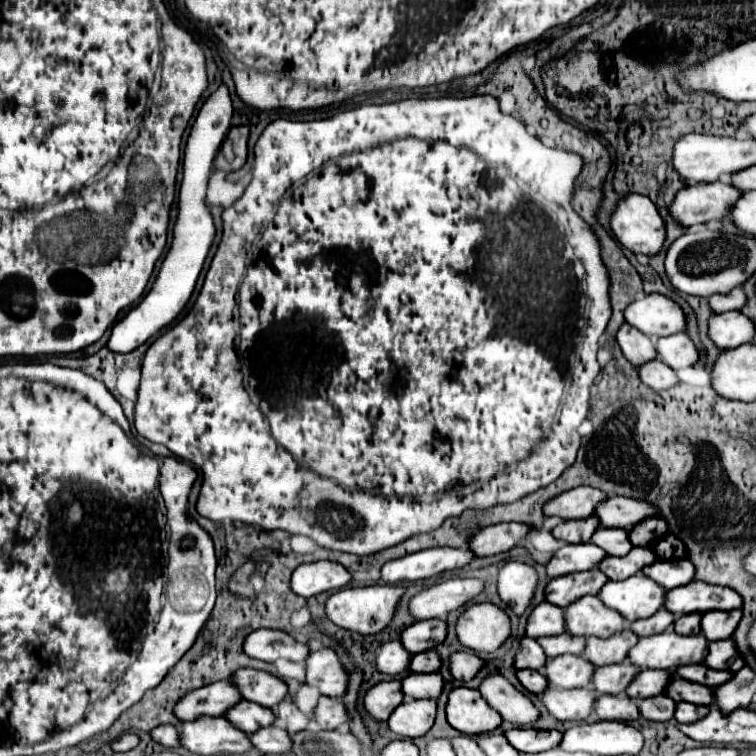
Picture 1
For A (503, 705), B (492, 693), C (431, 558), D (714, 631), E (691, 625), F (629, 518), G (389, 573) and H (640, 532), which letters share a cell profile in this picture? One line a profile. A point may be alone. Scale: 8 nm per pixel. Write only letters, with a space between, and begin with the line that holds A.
A B
C G
D
E
F
H

